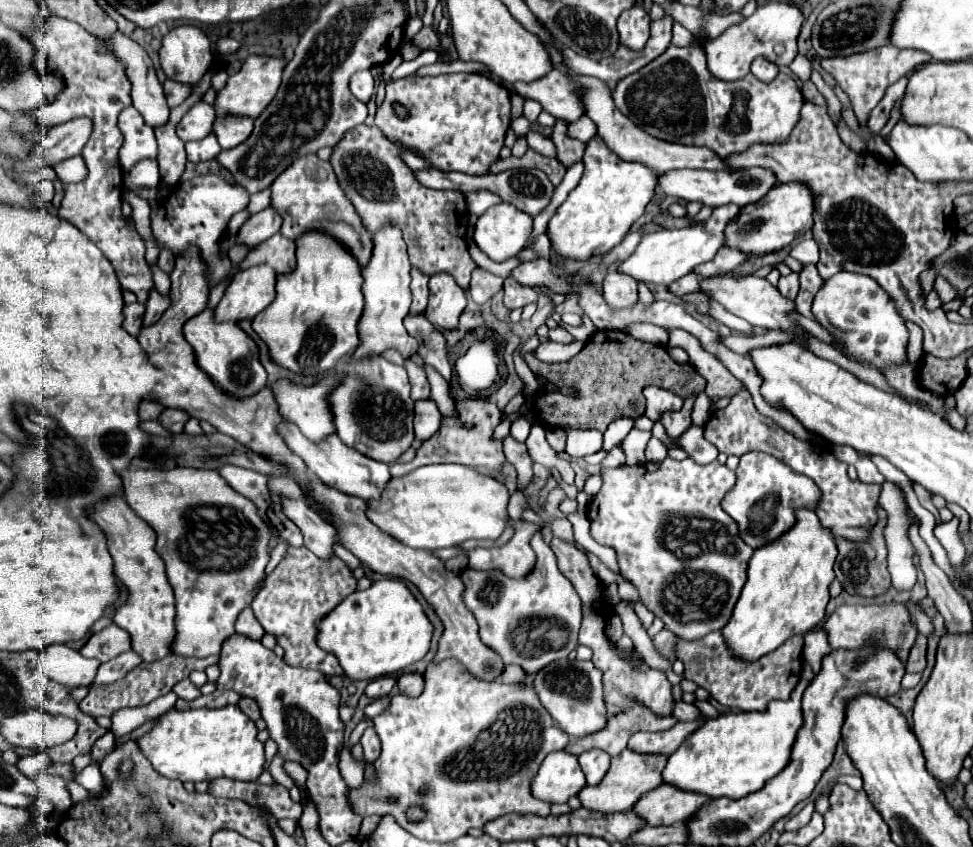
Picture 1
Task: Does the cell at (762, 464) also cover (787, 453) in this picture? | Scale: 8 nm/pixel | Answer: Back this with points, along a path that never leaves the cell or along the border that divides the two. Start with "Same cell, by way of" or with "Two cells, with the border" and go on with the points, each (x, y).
Two cells, with the border (739, 458), (750, 451), (761, 451), (776, 457), (776, 459), (788, 465), (792, 471), (812, 479), (819, 487), (821, 493), (815, 510)

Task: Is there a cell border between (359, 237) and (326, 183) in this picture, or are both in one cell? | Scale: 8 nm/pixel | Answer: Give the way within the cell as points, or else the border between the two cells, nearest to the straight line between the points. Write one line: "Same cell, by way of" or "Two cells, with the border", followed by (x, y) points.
Same cell, by way of (342, 210)

